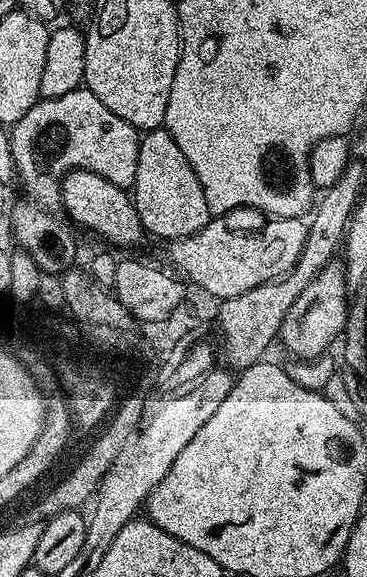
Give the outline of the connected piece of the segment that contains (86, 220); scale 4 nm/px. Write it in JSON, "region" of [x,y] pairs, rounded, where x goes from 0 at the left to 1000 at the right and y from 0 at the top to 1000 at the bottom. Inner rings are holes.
{"region":[[[191,295],[166,310],[166,354],[174,369],[213,393],[221,390],[313,423],[362,426],[390,412],[384,383],[373,362],[362,357],[354,331],[343,324],[302,319],[302,312],[281,312],[281,305],[259,298]]]}

